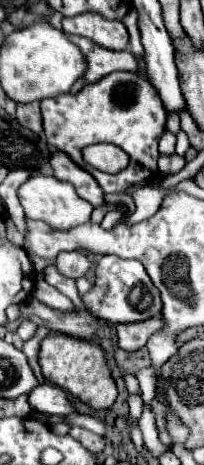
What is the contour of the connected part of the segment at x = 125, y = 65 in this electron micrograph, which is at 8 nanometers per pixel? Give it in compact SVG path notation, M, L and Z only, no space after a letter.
M69 35L69 39L81 47L85 59L87 59L87 83L99 81L103 75L109 75L113 71L139 71L139 59L131 55L131 51L111 51L97 43L93 43L87 37Z

